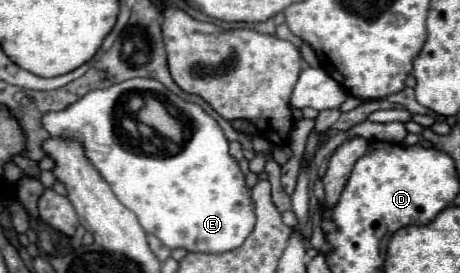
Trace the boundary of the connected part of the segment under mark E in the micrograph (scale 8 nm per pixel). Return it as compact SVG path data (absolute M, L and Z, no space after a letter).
M123 81L107 89L89 91L67 109L47 113L43 125L51 137L79 141L91 165L111 185L117 199L137 215L145 233L159 237L169 249L227 253L241 247L255 227L255 207L251 203L251 189L245 185L237 159L229 153L229 141L219 123L201 105L183 101L157 85L153 91L167 97L173 107L193 121L191 135L179 147L159 147L157 153L127 149L115 137L113 111L119 97L129 93L129 87L131 81Z

